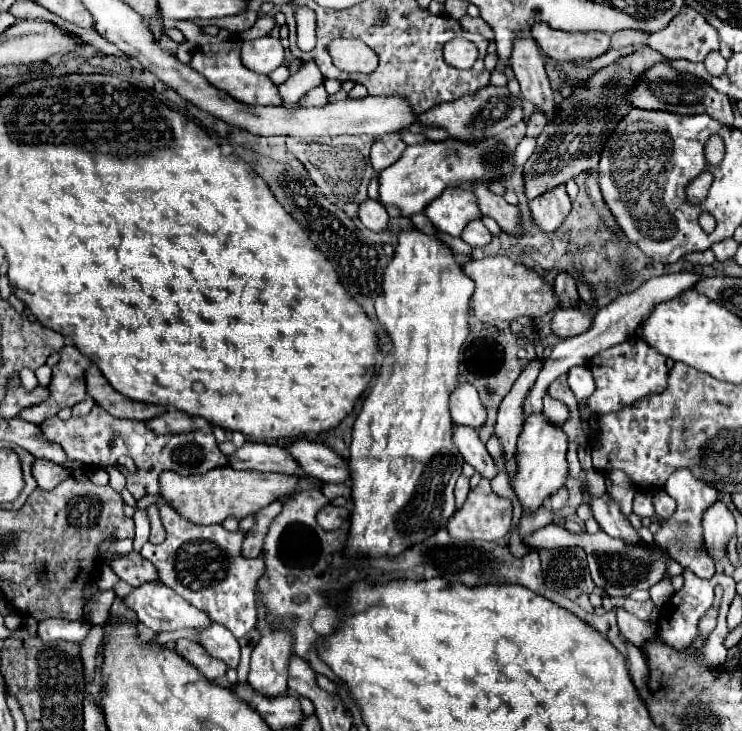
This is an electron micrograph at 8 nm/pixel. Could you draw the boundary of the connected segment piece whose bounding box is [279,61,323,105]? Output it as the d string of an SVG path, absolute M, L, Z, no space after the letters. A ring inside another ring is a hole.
M309 61L309 63L303 63L297 73L293 73L285 83L279 85L279 95L287 105L295 105L301 101L301 97L307 91L319 87L321 83L323 83L323 75L319 67Z

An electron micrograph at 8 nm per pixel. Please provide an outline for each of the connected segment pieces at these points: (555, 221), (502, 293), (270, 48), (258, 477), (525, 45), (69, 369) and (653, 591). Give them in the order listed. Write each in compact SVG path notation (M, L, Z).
M559 185L551 191L547 191L541 197L535 197L529 201L531 217L537 223L537 227L545 233L553 233L561 227L567 213L571 211L571 201L565 193L565 185Z
M495 255L477 261L467 261L463 265L463 271L467 277L475 281L475 291L471 295L471 315L483 323L513 321L521 315L541 317L553 307L559 307L553 287L545 283L537 273L533 273L521 263L511 261L509 257Z
M265 35L253 41L243 41L241 61L247 69L259 75L269 75L271 71L275 71L279 65L283 65L283 57L285 49L279 37Z
M215 467L205 475L183 477L173 471L161 473L161 497L185 519L197 525L223 523L225 517L235 515L237 519L257 513L277 499L285 499L295 493L299 477L285 473L261 473L261 471L237 471L233 467Z
M517 33L513 39L513 53L511 53L511 67L515 71L515 77L521 85L521 95L535 103L547 119L553 115L553 91L549 87L549 79L543 67L543 55L537 47L537 43L531 39L529 33Z
M73 345L61 349L61 359L53 367L53 379L49 383L49 399L39 403L39 407L25 407L19 417L29 423L43 423L45 419L57 415L63 407L73 407L87 397L85 369L91 361L77 351Z
M663 579L663 581L655 583L653 587L649 587L649 595L651 595L651 601L653 601L657 607L661 607L663 603L667 603L669 597L673 595L673 587L671 587L669 579Z

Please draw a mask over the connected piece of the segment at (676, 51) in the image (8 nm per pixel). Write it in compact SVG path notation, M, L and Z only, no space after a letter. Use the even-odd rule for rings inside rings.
M681 7L669 25L647 39L649 47L663 53L665 59L703 61L705 55L719 47L717 31L691 7Z

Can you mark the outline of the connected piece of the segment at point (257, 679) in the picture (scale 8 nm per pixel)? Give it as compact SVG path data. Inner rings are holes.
M271 629L263 635L251 653L247 683L257 691L275 697L287 691L287 669L293 657L293 633L289 629Z

